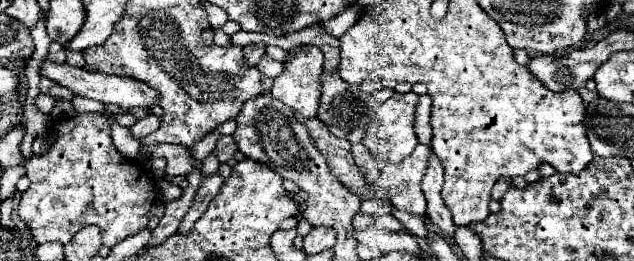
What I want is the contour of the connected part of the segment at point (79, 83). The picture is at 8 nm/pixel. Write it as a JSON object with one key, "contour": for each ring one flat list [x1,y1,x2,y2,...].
{"contour":[[44,59,42,61,42,69,40,69,40,75,50,79,50,81,56,81,58,85,62,87,68,87,74,95,80,95,80,97,88,97,88,99,96,99,104,105,110,105,110,103,116,103,124,109,130,109,130,107,148,107,148,105,158,105,158,93,152,91,148,85,132,79,132,77,118,77,118,75,106,75,106,73,94,73,94,71,86,71,86,69,80,69,80,67,72,67,68,63,56,63,56,61,50,61,50,59]]}

